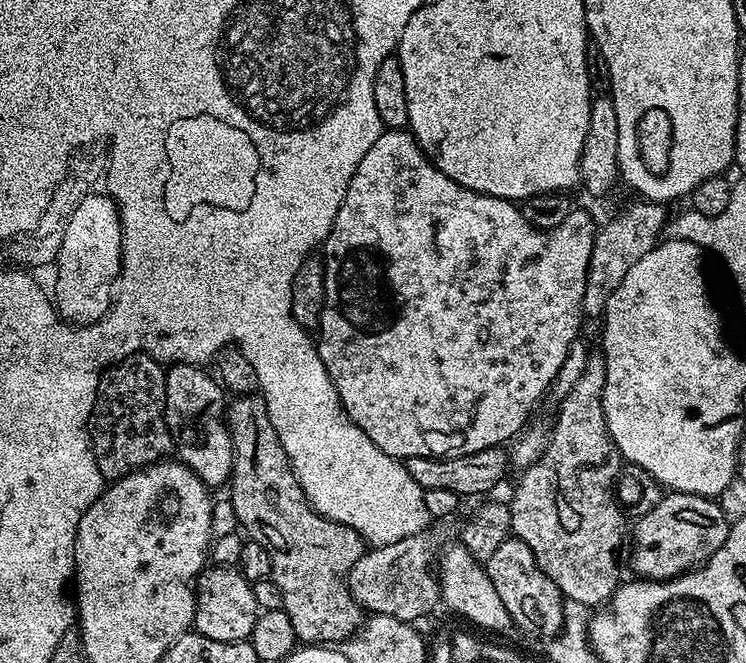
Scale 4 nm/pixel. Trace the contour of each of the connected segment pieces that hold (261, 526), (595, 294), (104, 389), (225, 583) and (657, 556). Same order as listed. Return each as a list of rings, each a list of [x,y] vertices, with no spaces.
[[[236,396],[233,401],[226,408],[234,449],[232,512],[247,539],[266,546],[272,555],[270,579],[282,590],[283,610],[290,614],[297,641],[304,646],[339,646],[352,639],[362,624],[362,609],[350,594],[346,577],[366,551],[366,542],[350,526],[342,526],[312,509],[288,463],[286,450],[282,450],[263,396]]]
[[[636,198],[633,204],[626,205],[605,228],[603,225],[597,231],[590,254],[586,290],[582,298],[582,312],[585,317],[603,317],[604,307],[610,302],[612,292],[618,290],[618,286],[622,286],[622,278],[630,274],[630,266],[634,266],[634,262],[642,258],[642,254],[656,247],[666,223],[664,208],[663,203]]]
[[[137,354],[111,364],[100,373],[96,401],[92,407],[90,439],[96,465],[105,481],[121,480],[139,468],[159,464],[173,455],[172,432],[164,417],[165,371],[161,361]]]
[[[205,567],[196,577],[194,591],[196,593],[195,631],[218,642],[238,642],[251,637],[254,622],[259,618],[262,609],[258,606],[258,602],[254,602],[254,590],[250,581],[240,571],[236,568]]]
[[[674,491],[661,495],[660,501],[635,523],[636,529],[633,532],[631,529],[630,532],[632,568],[636,571],[633,573],[642,580],[673,580],[683,572],[691,572],[692,569],[699,568],[719,550],[722,542],[726,542],[730,527],[729,518],[713,497]]]

